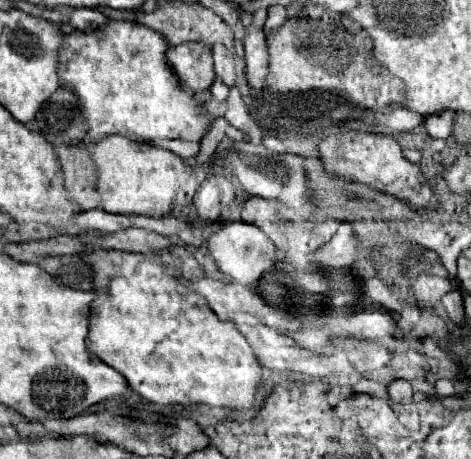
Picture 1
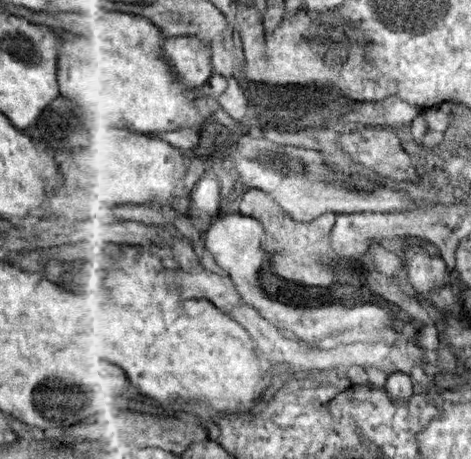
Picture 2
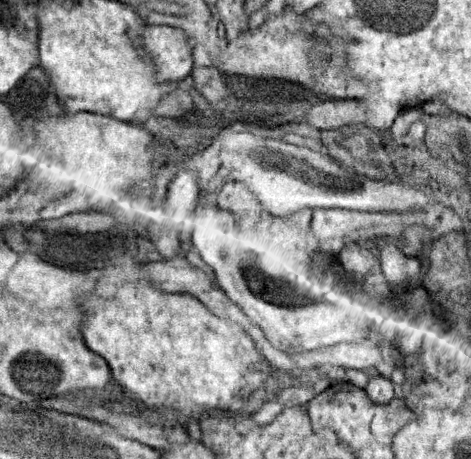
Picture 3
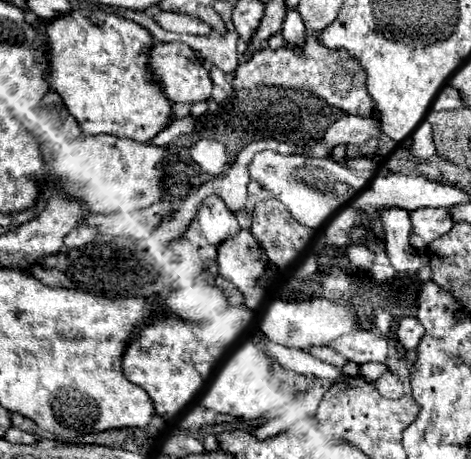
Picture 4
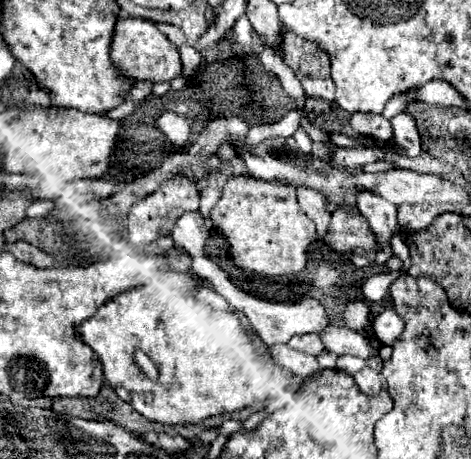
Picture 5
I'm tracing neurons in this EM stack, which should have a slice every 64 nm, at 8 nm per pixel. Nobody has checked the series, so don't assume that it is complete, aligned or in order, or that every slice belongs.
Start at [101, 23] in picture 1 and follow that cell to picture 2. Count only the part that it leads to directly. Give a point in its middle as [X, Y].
[76, 24]

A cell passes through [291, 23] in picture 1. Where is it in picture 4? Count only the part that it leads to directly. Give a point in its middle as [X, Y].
[336, 78]

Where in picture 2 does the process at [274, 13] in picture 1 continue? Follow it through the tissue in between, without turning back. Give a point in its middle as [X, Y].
[276, 13]

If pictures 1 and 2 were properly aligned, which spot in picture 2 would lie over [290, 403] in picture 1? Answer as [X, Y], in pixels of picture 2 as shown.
[289, 395]

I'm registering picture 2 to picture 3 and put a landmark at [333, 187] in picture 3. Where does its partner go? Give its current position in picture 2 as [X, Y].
[354, 190]

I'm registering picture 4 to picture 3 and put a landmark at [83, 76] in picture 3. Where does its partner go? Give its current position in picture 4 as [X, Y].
[103, 97]

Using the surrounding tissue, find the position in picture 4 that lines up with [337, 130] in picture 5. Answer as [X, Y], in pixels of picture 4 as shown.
[372, 152]

